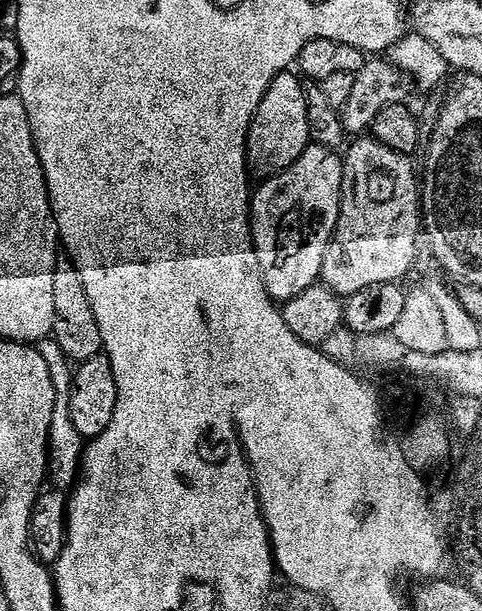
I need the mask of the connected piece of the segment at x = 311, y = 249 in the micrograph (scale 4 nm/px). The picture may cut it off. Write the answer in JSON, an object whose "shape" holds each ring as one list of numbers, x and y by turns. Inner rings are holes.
{"shape":[[311,145,287,170,264,180,261,188,256,188,251,199,251,226,253,247,257,250,259,265,263,273,265,288,271,298,284,305,290,299,299,297,308,287,321,279,321,270,329,243,337,231,341,212,341,196,345,189,345,164,336,151]]}

